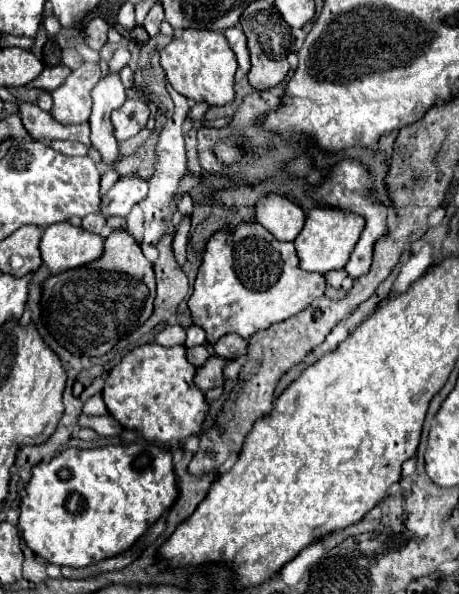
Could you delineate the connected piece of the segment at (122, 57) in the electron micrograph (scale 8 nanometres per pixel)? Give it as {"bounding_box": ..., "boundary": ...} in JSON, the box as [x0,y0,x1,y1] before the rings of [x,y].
{"bounding_box":[109,48,131,72],"boundary":[[[119,48],[119,50],[113,54],[113,58],[111,58],[111,64],[109,64],[111,72],[123,68],[125,64],[129,64],[129,60],[131,60],[131,52],[129,52],[127,48]]]}

